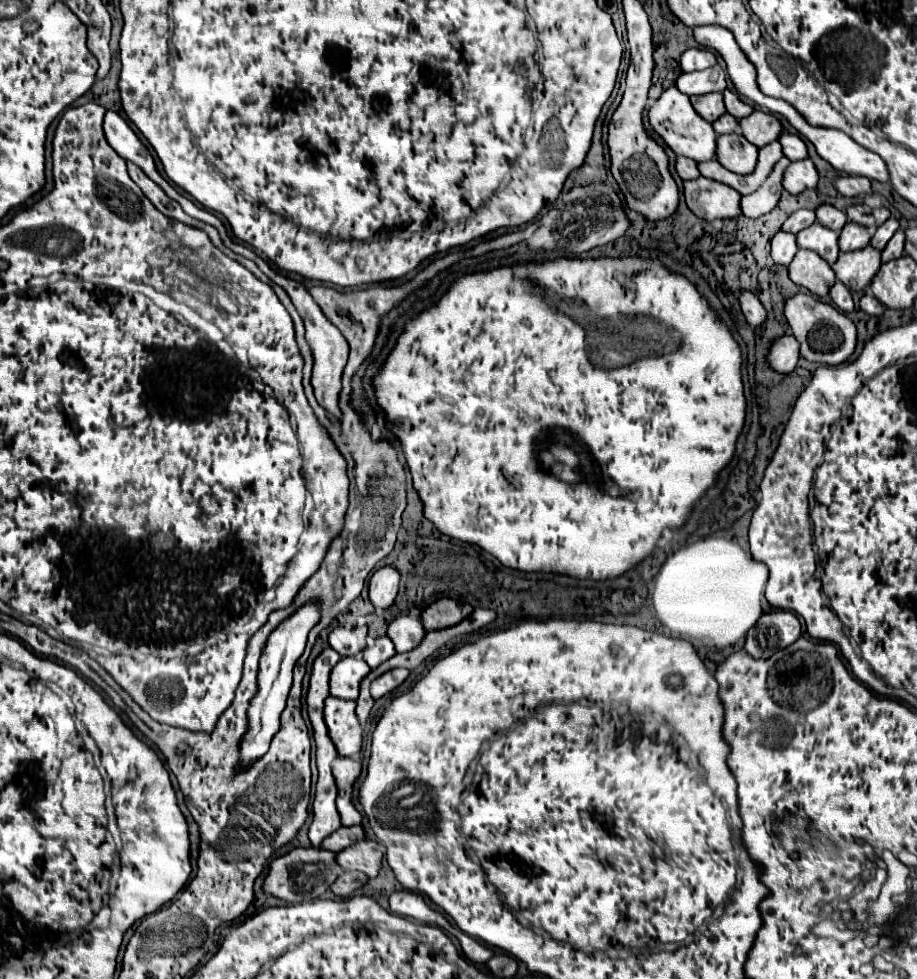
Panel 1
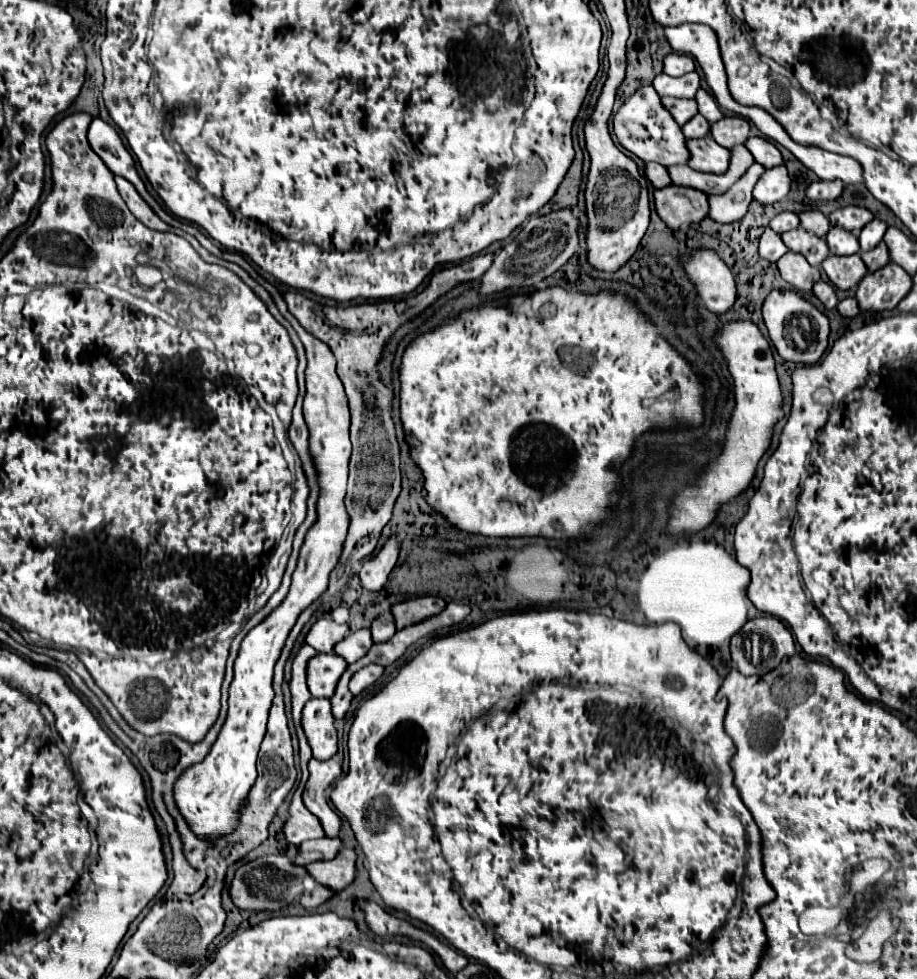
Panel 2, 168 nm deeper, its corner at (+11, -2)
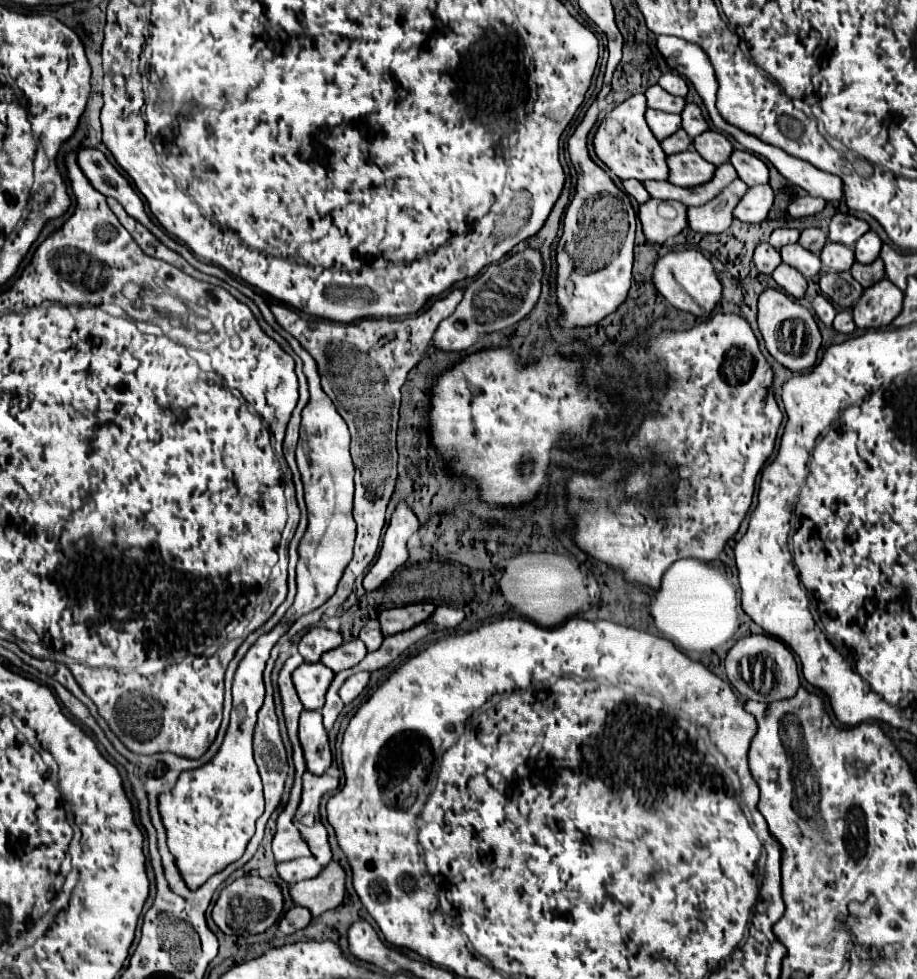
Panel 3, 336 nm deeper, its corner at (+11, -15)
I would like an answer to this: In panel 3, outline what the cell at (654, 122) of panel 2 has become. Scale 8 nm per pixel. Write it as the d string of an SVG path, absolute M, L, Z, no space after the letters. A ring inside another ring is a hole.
M633 95L621 105L617 105L599 125L593 145L599 159L611 169L619 179L667 179L667 155L661 151L661 143L651 135L651 129L645 121L647 99L645 95Z

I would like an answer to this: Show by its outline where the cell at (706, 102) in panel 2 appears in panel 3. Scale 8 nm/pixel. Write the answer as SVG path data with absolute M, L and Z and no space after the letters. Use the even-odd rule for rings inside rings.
M687 103L681 117L683 117L683 129L687 131L689 137L697 137L697 135L701 135L703 131L709 129L701 109L695 103Z

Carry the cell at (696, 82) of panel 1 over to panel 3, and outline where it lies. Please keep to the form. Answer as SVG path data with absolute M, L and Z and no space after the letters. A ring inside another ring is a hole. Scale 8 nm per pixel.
M659 85L649 87L645 97L647 97L649 109L659 109L659 111L665 111L665 113L679 113L679 111L683 111L683 103L687 103L685 97L671 95L671 93L663 91L663 87L659 87Z

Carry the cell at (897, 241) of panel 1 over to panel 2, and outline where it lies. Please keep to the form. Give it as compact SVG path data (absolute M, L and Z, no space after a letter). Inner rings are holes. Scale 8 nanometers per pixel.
M881 242L869 252L861 252L861 258L863 258L865 266L869 268L869 272L875 272L875 270L879 270L881 266L885 266L889 262L889 250L887 250L885 242Z

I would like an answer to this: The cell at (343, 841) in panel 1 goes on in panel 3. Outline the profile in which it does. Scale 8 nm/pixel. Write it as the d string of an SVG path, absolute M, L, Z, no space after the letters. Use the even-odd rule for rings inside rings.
M313 855L311 857L303 857L303 859L285 861L285 863L277 863L277 871L279 871L281 879L291 883L291 885L297 883L297 881L315 877L321 869L323 869L323 865Z

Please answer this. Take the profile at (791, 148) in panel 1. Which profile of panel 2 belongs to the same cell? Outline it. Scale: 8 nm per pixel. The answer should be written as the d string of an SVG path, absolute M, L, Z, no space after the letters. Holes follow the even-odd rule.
M753 136L753 138L747 138L745 140L745 148L751 152L753 160L765 168L773 168L773 166L781 166L783 164L783 158L781 158L781 152L775 148L775 144L771 144L769 140L765 138L759 138L759 136Z

